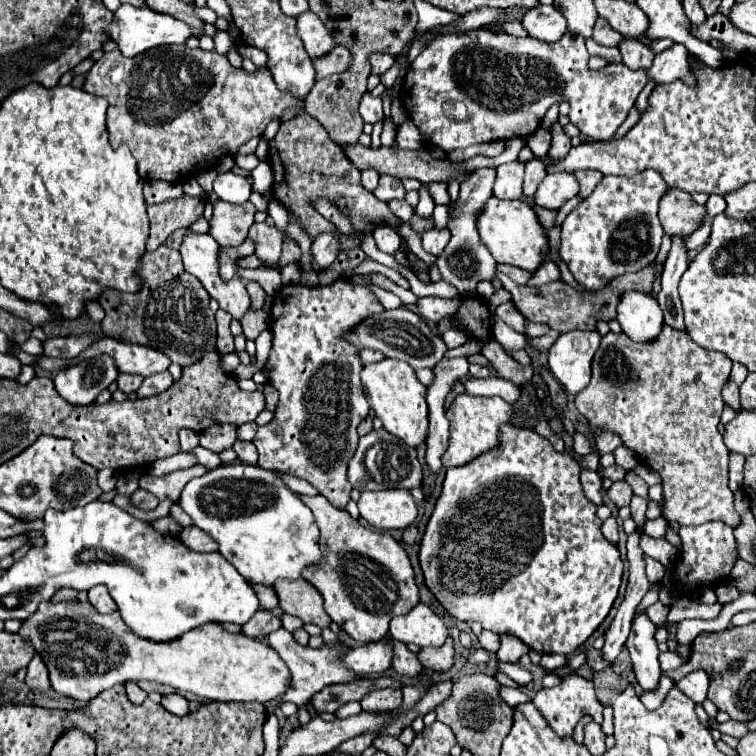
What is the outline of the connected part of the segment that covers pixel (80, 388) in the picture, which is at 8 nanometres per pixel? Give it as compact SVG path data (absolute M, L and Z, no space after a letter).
M109 355L87 359L75 367L61 369L55 377L55 391L73 405L89 405L117 379L117 367Z

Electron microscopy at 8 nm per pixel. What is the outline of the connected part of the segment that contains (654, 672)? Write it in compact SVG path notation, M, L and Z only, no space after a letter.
M639 613L633 619L631 633L627 639L627 649L633 661L633 671L637 683L643 687L643 691L655 691L659 685L661 669L659 669L659 649L657 641L653 639L657 627L647 619L645 613Z

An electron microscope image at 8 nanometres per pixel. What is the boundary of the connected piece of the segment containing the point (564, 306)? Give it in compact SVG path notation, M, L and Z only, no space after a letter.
M647 265L643 271L627 273L623 277L617 277L611 285L607 285L607 289L583 291L583 293L577 293L565 281L547 283L547 285L541 285L541 287L521 287L521 285L515 285L503 273L497 273L497 279L511 293L511 301L515 303L515 307L523 313L523 317L527 321L549 325L551 329L555 329L559 333L569 333L569 331L575 331L575 329L595 331L597 321L609 323L609 321L615 319L615 309L617 309L619 297L623 293L627 293L627 291L641 291L641 293L651 295L651 291L653 291L653 265Z

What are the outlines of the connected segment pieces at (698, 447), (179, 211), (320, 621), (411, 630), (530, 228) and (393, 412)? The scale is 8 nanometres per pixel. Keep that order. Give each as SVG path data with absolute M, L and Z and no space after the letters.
M665 325L661 335L651 343L633 343L625 333L607 333L593 357L593 377L587 389L575 397L579 413L589 423L589 433L611 431L621 437L623 445L633 449L641 463L657 471L663 479L663 497L667 521L679 525L701 525L707 521L723 521L739 527L741 517L733 507L733 493L727 485L729 449L719 433L719 417L723 411L721 387L729 379L731 361L723 353L701 349L687 333L679 333Z
M189 195L147 207L151 223L147 251L155 251L159 245L163 245L173 231L191 227L203 215L203 209L205 209L205 199Z
M303 577L295 581L277 581L273 589L279 597L279 607L283 609L283 613L295 615L303 623L319 625L321 629L329 627L331 619L323 609L321 593Z
M419 603L407 615L391 619L389 635L397 641L415 643L419 647L441 647L449 637L449 631L439 615Z
M491 197L485 209L477 217L477 229L481 235L481 243L489 249L497 263L507 263L521 267L525 271L537 271L543 265L543 251L547 245L547 233L539 223L533 207L525 201L499 201Z
M383 359L379 363L365 365L361 371L361 381L367 391L369 403L377 417L383 421L383 429L391 435L399 437L403 443L411 447L419 447L427 439L427 401L425 401L425 385L421 385L415 377L415 371L395 359Z

